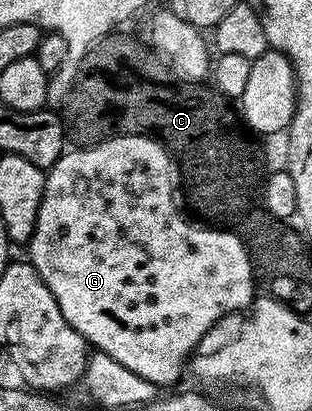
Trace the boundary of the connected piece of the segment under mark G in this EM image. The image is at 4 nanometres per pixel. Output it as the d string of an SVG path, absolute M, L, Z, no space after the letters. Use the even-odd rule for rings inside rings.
M122 134L118 138L106 138L95 146L72 149L63 153L47 171L42 204L38 208L38 220L34 224L32 241L26 246L26 250L32 253L30 255L32 267L36 269L38 276L42 276L54 300L58 300L58 308L62 308L62 316L66 316L66 320L85 338L89 347L118 360L118 364L130 368L130 372L138 372L138 376L150 380L157 388L168 388L164 386L178 381L180 373L182 375L185 373L194 351L199 347L196 345L211 332L212 325L219 318L224 318L235 310L247 311L251 307L254 301L254 293L252 294L254 267L248 256L248 250L240 237L233 234L231 229L213 228L208 224L195 226L180 215L180 210L176 207L176 198L172 195L174 159L165 150L164 145L155 138L143 134Z

